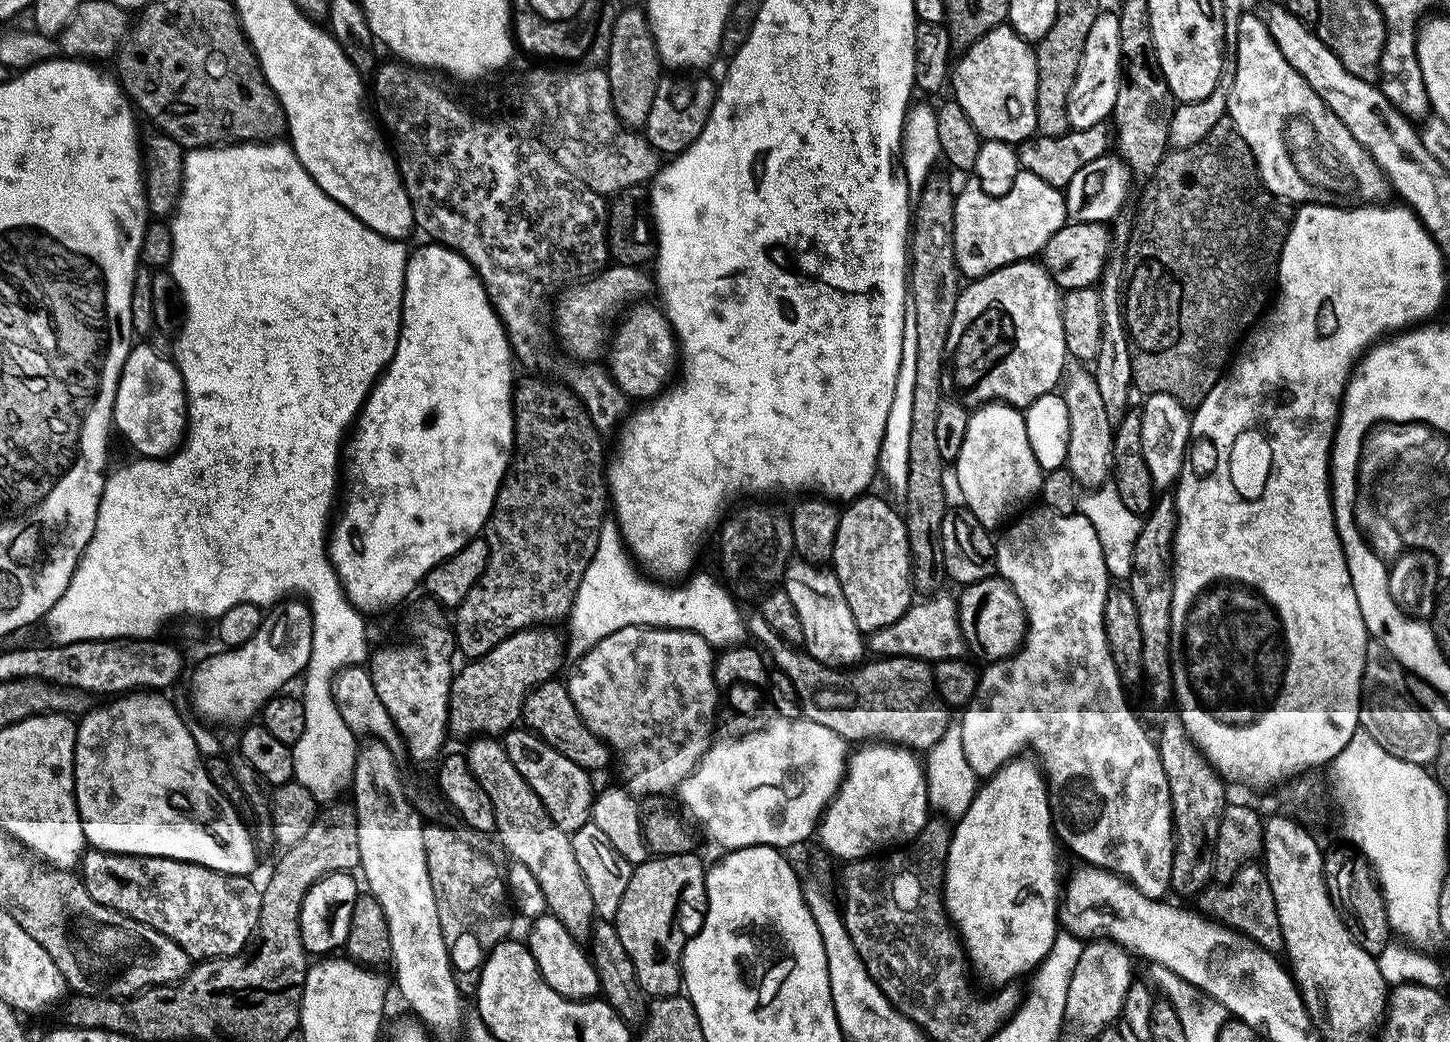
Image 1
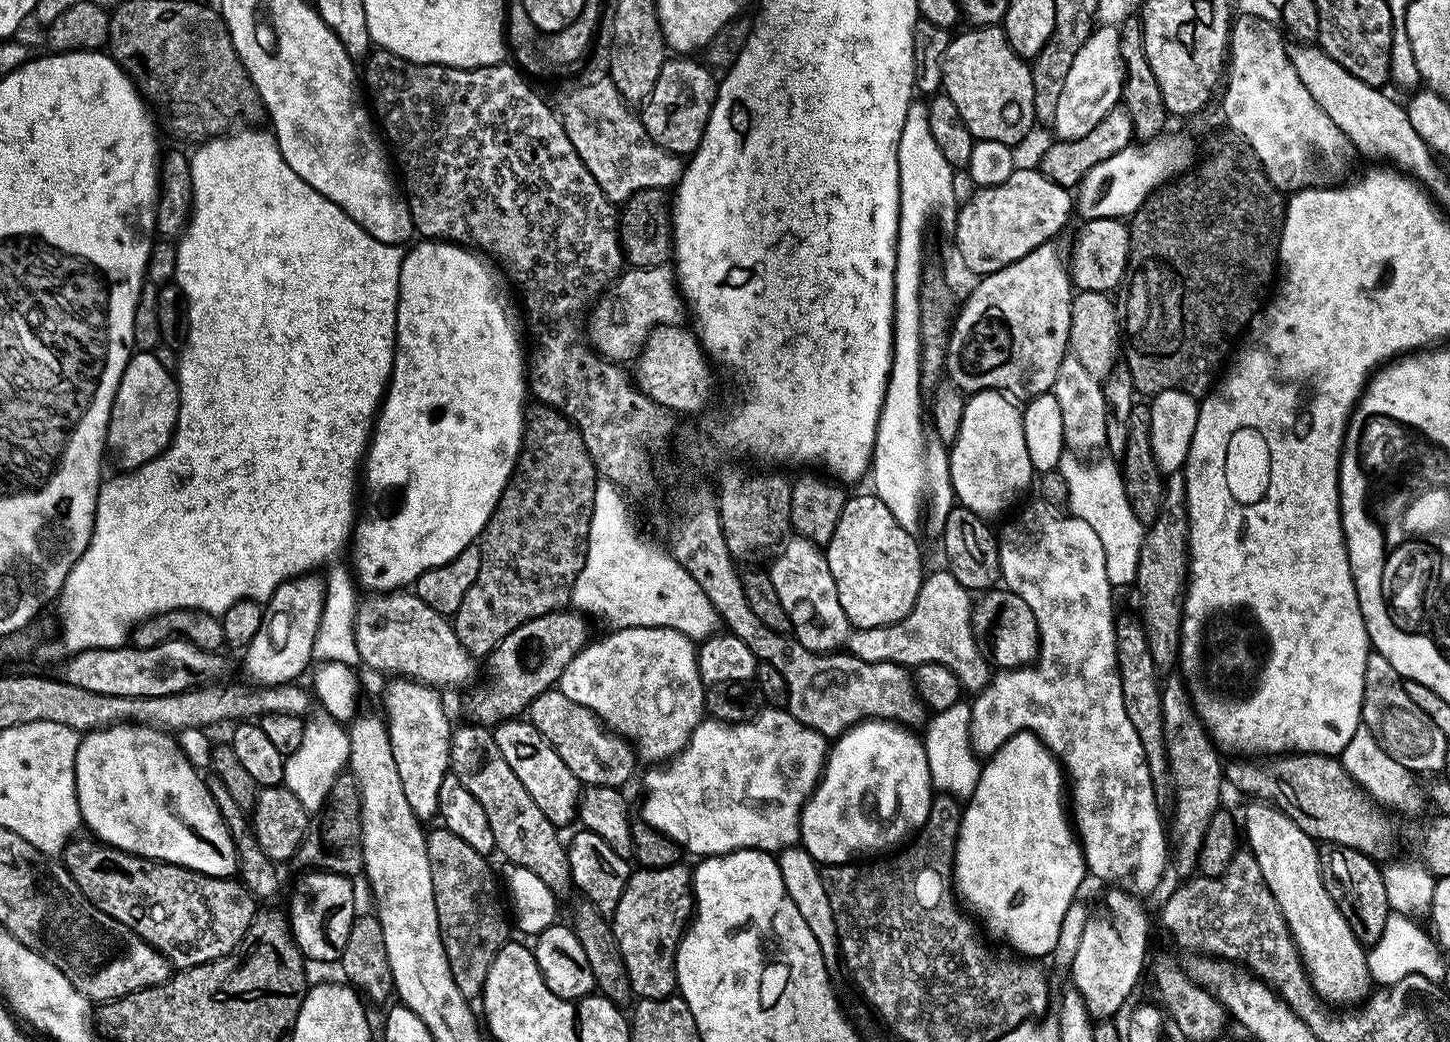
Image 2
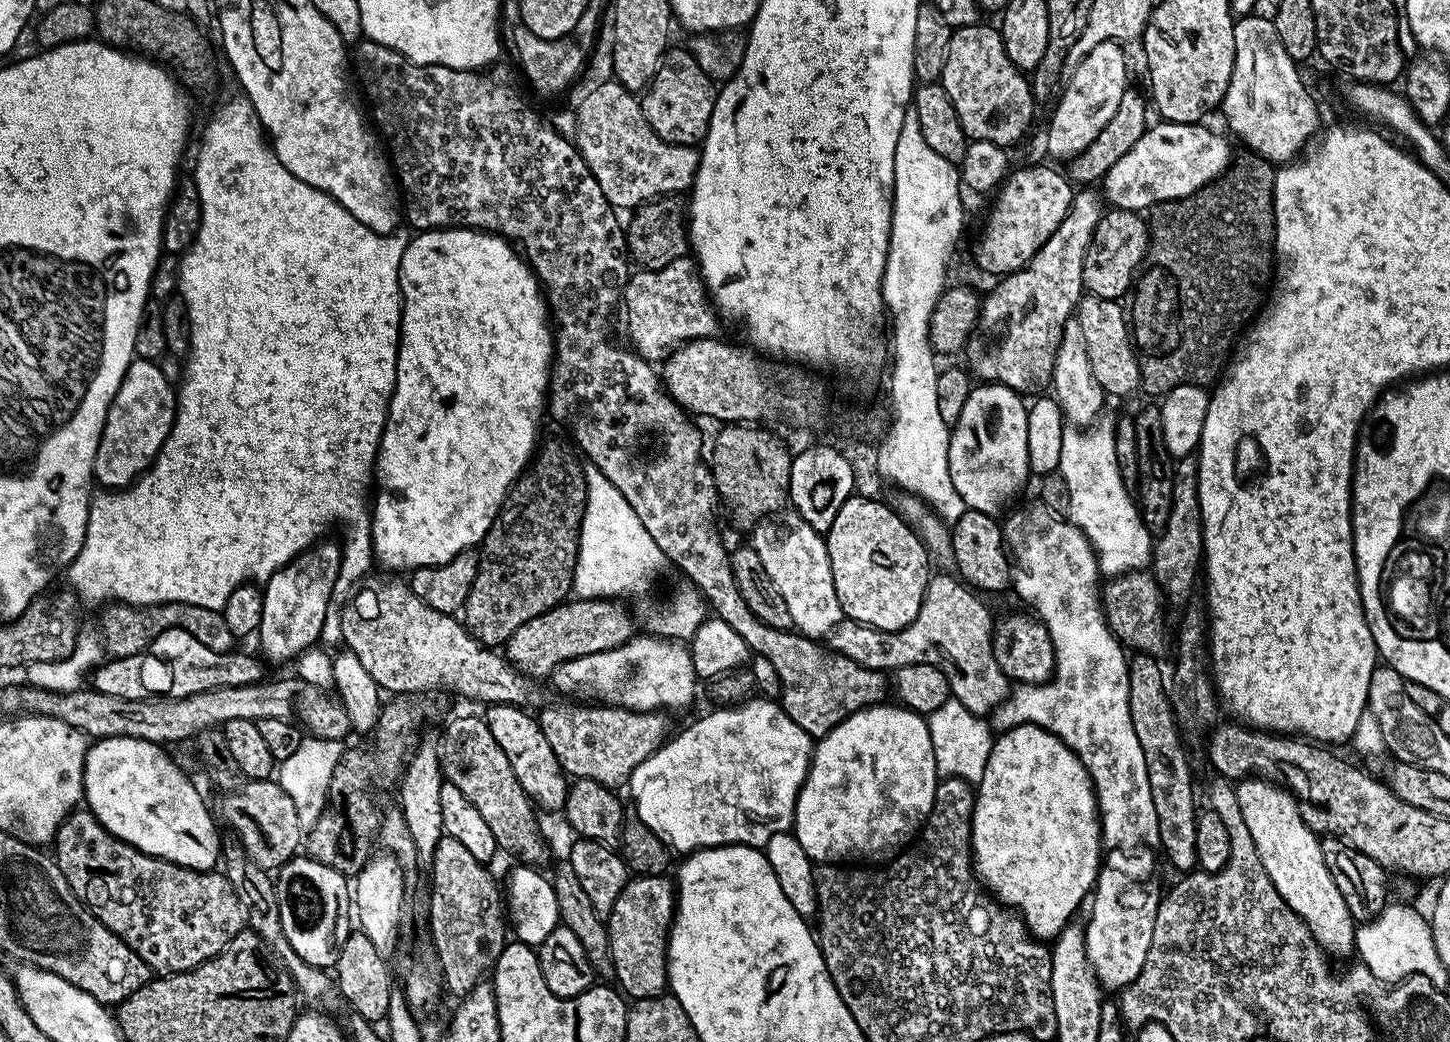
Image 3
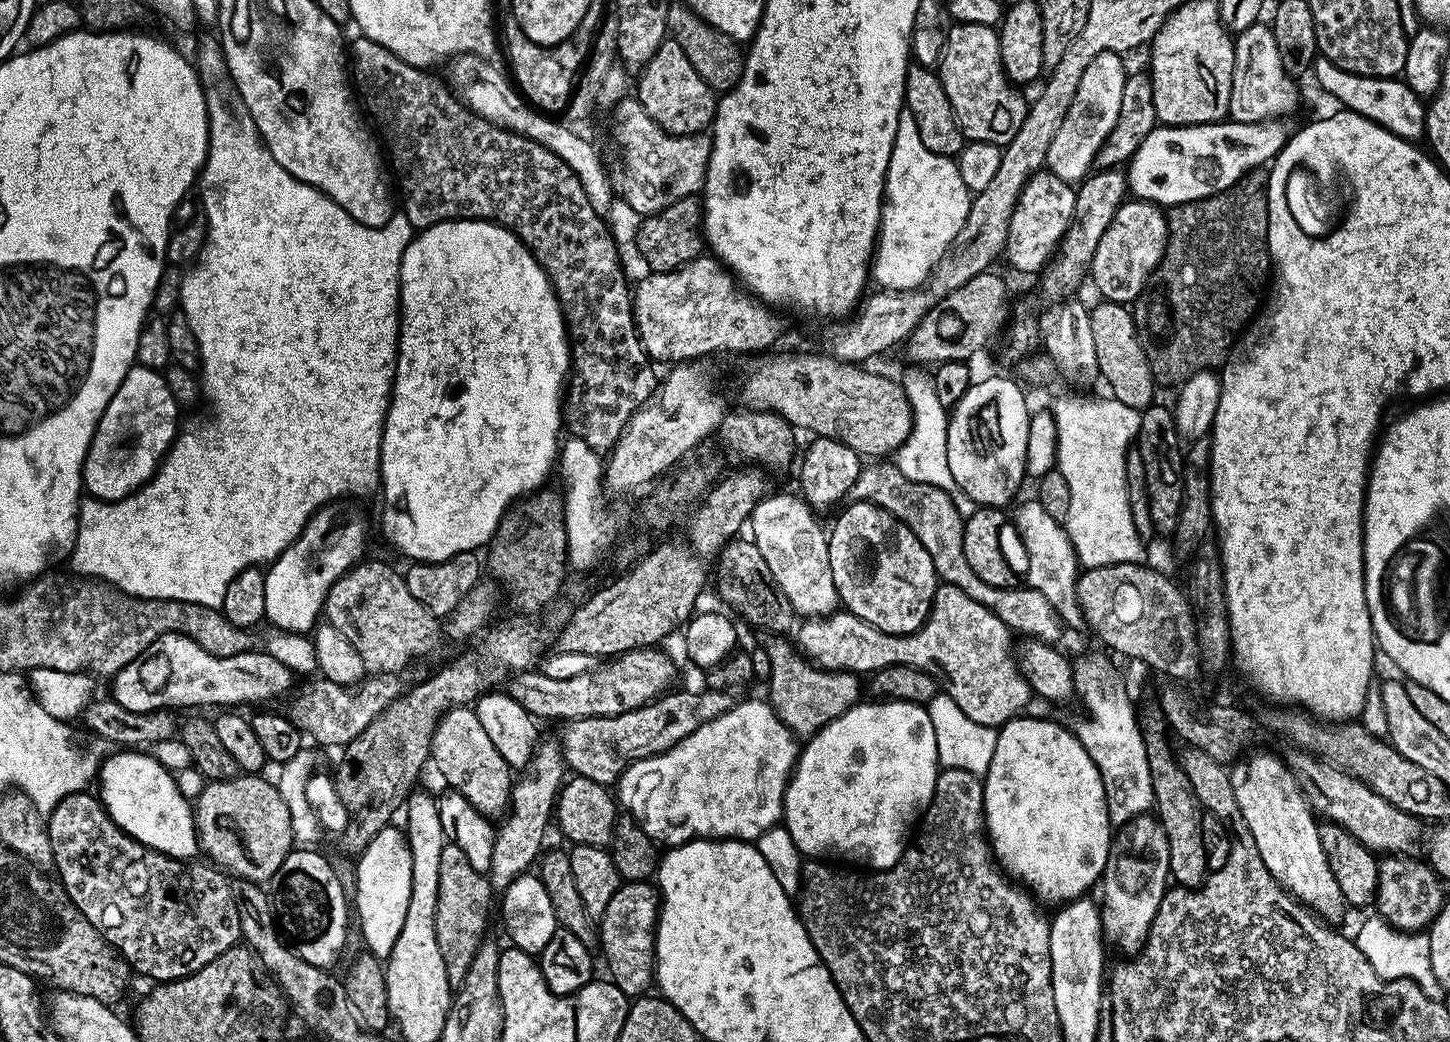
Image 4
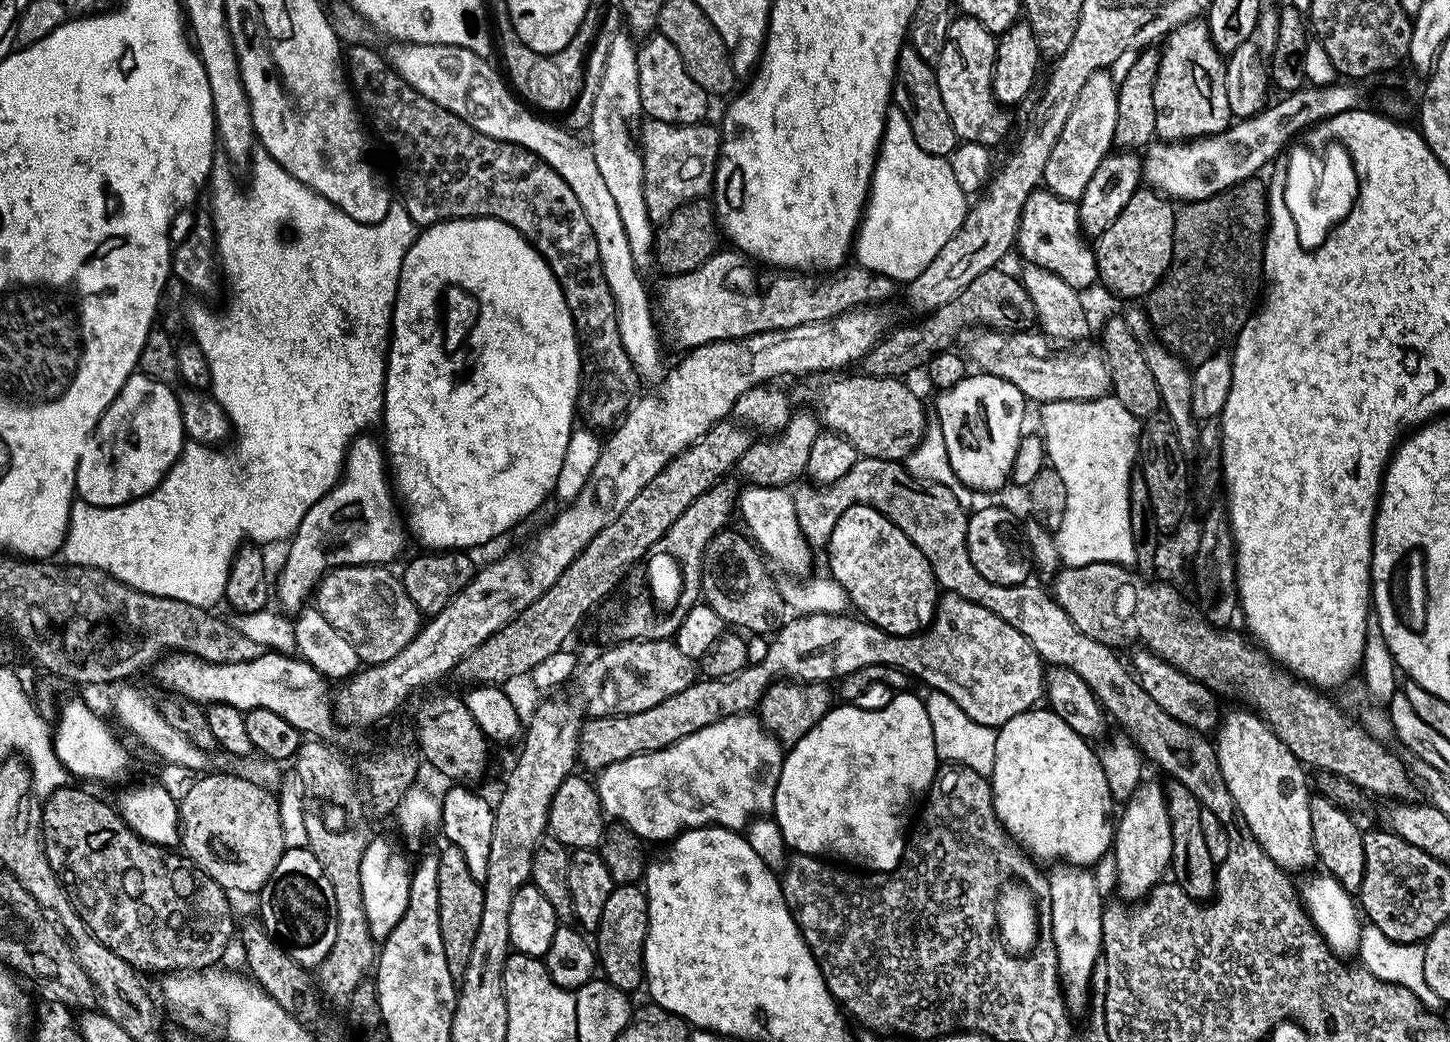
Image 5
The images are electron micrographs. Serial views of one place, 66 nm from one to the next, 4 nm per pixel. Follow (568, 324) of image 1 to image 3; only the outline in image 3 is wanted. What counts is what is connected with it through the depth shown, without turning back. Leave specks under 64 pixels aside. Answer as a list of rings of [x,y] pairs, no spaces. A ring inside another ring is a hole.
[[[691,255],[670,262],[670,266],[633,271],[622,293],[622,312],[623,308],[631,347],[649,362],[663,361],[690,340],[706,340],[717,335],[718,313],[710,303],[708,289]]]

